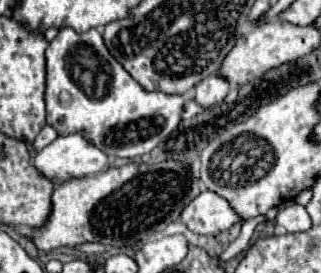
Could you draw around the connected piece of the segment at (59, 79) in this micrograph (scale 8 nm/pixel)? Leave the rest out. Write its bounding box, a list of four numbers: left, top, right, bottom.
[45,28,183,158]

